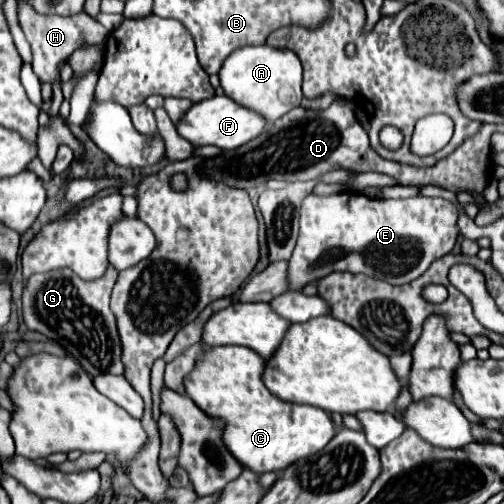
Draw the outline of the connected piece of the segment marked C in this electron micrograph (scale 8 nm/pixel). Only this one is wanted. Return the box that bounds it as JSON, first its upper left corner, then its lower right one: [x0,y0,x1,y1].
[184,347,336,473]

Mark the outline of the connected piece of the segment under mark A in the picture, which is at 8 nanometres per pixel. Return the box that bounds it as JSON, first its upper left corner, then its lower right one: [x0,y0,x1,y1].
[220,45,302,121]

